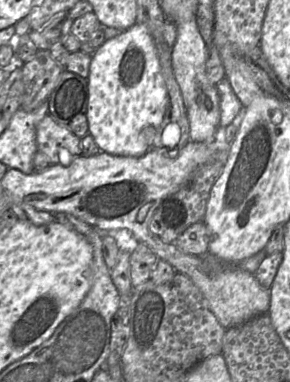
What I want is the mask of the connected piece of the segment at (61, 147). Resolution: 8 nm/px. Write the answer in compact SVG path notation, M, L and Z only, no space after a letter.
M49 114L37 125L36 142L38 151L46 155L50 165L69 165L82 155L81 138L58 124Z

